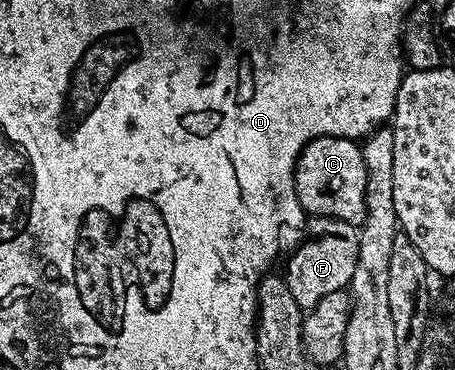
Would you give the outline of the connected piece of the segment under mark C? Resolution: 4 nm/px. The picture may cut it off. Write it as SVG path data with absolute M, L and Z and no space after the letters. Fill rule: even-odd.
M316 137L308 141L297 160L293 182L299 203L313 217L333 217L334 222L360 226L365 219L367 169L361 146L352 137Z

